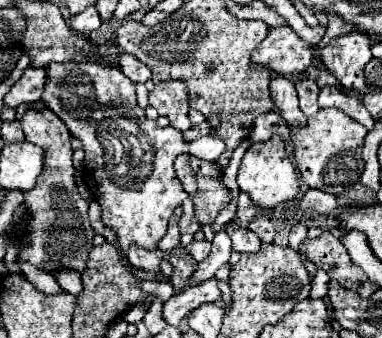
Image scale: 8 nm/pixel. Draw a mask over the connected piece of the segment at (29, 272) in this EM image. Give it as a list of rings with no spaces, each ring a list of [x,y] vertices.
[[[19,260],[19,266],[21,266],[23,276],[25,276],[27,280],[31,280],[31,284],[33,284],[39,292],[43,292],[43,294],[47,294],[47,296],[63,294],[63,288],[61,288],[59,282],[55,280],[55,276],[51,276],[49,272],[43,272],[43,270],[39,270],[39,268],[33,268],[29,262],[21,262],[21,260]]]

